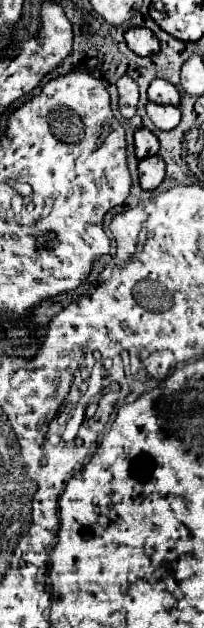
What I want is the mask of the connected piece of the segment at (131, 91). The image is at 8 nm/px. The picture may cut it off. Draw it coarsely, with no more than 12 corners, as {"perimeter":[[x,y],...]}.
{"perimeter":[[124,75],[116,87],[120,113],[132,119],[138,107],[138,85]]}

